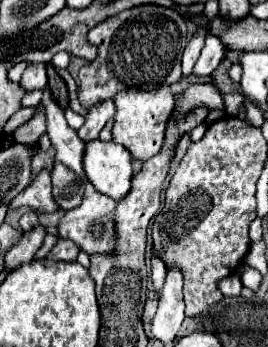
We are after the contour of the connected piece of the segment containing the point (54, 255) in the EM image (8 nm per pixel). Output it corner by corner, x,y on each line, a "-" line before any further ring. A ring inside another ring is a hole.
60,239
60,241
54,245
54,249
50,251
48,259
50,259
50,261
66,261
66,263
72,263
72,261
76,261
78,251
80,251
80,249
78,249
70,239

